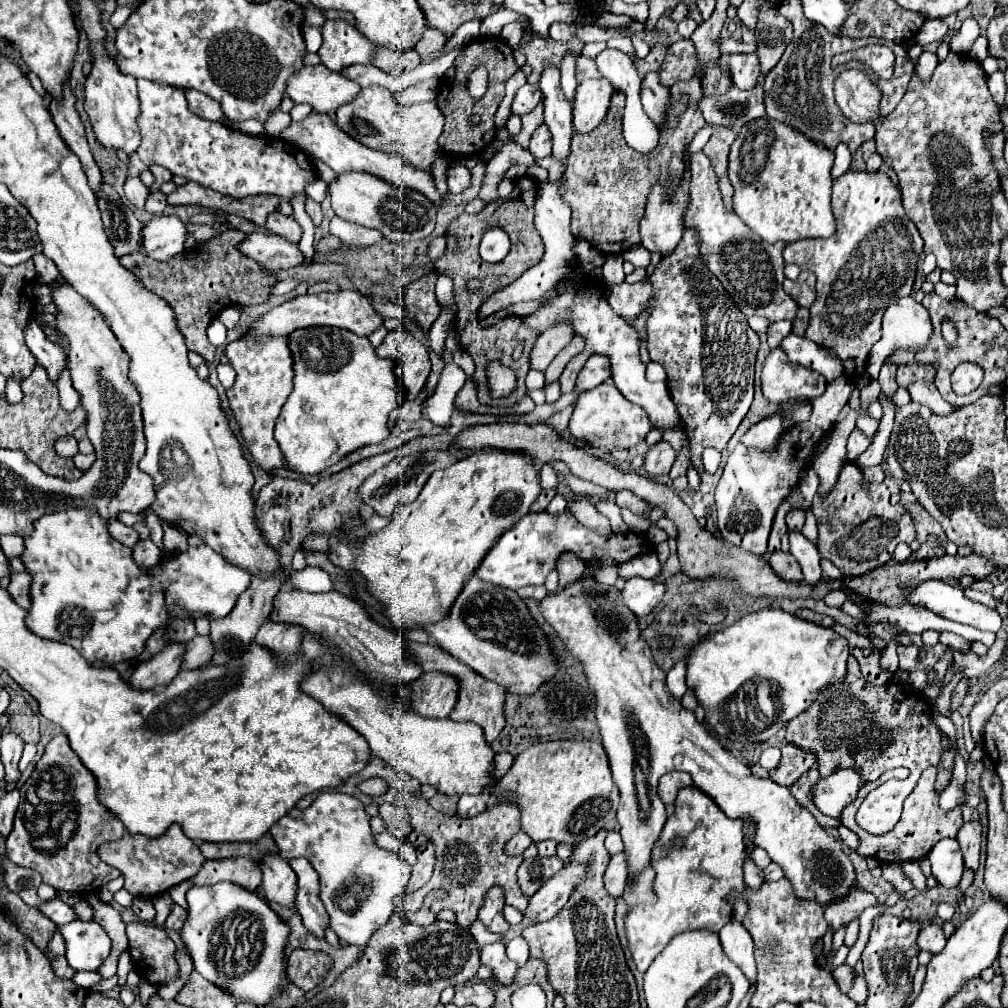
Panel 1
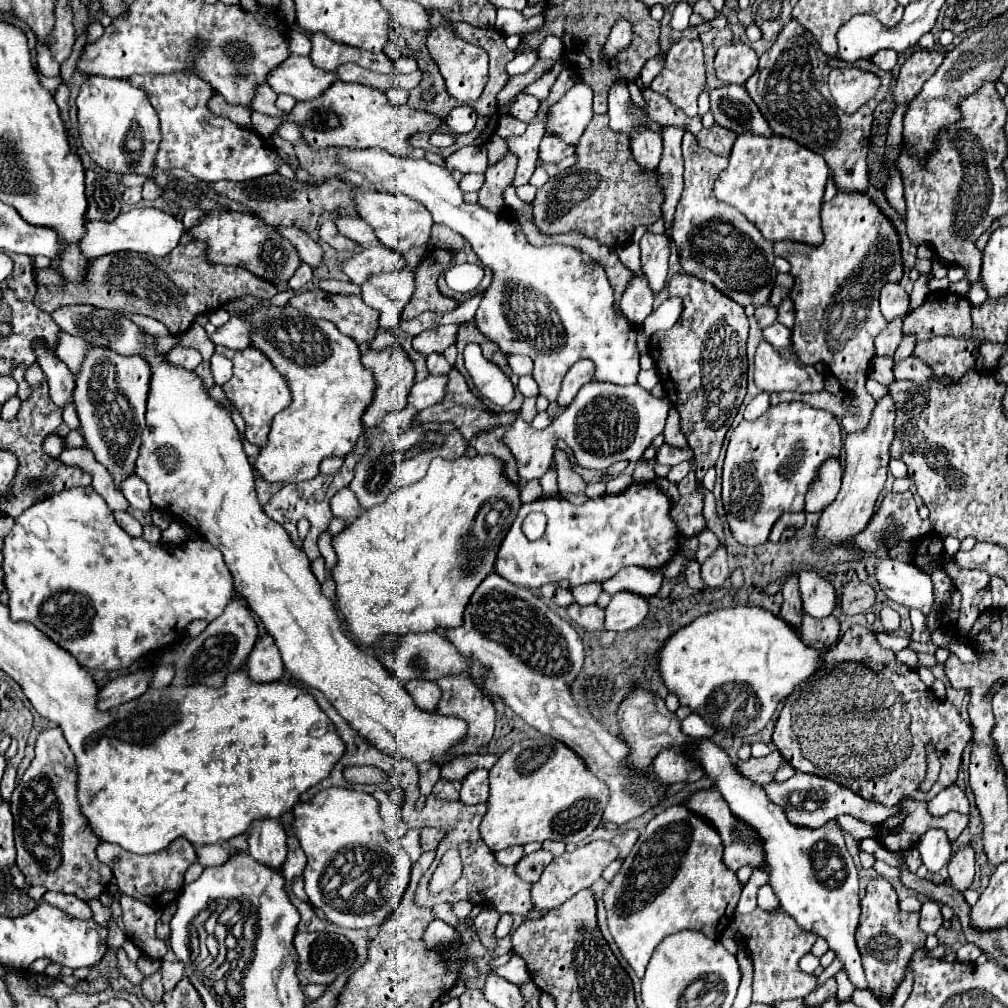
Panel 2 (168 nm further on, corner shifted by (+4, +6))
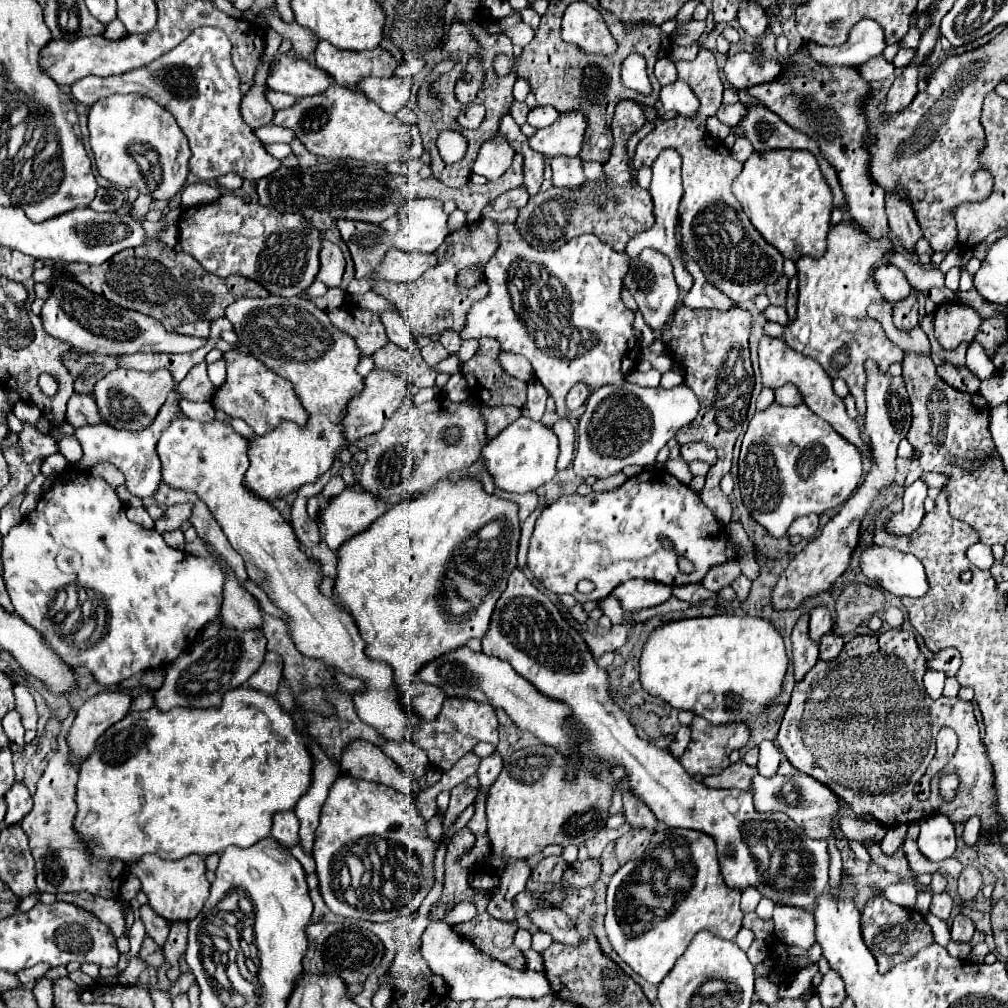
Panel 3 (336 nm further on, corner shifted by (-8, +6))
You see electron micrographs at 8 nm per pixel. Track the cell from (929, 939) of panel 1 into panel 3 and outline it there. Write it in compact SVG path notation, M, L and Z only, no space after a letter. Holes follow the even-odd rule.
M947 892L933 894L931 914L935 914L935 916L937 916L937 918L941 918L941 920L949 920L951 910L953 910L953 902L951 902L951 896L949 896Z

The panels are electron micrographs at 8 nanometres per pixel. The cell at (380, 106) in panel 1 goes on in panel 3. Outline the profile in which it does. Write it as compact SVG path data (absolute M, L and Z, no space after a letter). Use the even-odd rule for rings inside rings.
M331 84L327 92L301 98L293 108L275 112L273 124L291 128L305 148L315 156L325 158L353 158L363 162L397 162L419 158L423 154L419 128L399 122L393 114L383 112L361 90L351 90Z

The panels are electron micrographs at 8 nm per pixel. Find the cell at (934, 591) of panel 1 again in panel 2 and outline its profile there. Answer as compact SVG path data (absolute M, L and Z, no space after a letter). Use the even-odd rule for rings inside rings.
M885 556L875 562L875 576L879 588L897 604L917 608L923 614L931 612L933 606L933 584L931 578L915 568L913 564L899 562L897 558Z

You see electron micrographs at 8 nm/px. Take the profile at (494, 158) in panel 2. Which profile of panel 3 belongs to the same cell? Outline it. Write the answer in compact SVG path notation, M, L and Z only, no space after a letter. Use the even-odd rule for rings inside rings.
M515 154L511 168L495 182L487 182L483 186L475 186L467 182L467 186L461 188L449 188L443 186L443 182L435 178L421 178L417 174L413 176L395 176L383 170L379 164L367 164L357 160L331 160L325 164L317 164L311 168L285 168L281 166L275 170L275 174L269 174L267 178L261 178L255 182L255 190L259 196L259 204L269 206L279 212L295 212L305 216L315 230L325 234L335 220L347 218L347 220L363 220L371 224L381 224L383 220L395 216L397 208L415 198L439 198L439 200L455 200L459 210L467 212L467 222L475 222L481 218L481 208L489 202L501 196L503 192L517 188L523 182L523 156Z

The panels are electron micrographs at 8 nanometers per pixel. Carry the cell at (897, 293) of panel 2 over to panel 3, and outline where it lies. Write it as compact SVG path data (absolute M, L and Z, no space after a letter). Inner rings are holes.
M879 266L875 270L875 282L879 292L885 296L887 302L897 304L911 294L911 286L905 278L905 274L897 266Z

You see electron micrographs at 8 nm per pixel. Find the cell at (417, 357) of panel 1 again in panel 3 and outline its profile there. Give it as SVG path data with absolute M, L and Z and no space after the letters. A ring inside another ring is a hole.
M371 370L365 378L365 390L363 394L355 396L349 406L347 406L347 416L343 418L343 430L345 430L345 438L347 442L357 442L359 438L367 436L367 434L375 434L383 428L383 424L391 418L391 414L409 400L409 380L401 378L401 374L397 372L389 372L389 370Z

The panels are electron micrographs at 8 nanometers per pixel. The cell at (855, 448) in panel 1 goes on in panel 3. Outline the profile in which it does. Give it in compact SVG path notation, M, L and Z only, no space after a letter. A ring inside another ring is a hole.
M843 220L843 222L831 226L829 238L827 238L827 252L821 258L799 258L799 262L797 262L797 278L799 278L797 320L787 324L783 338L795 352L801 352L801 354L817 360L831 378L843 378L847 382L849 392L855 398L859 416L865 414L865 384L867 384L865 362L873 360L881 366L883 372L887 372L887 368L891 364L901 362L905 356L903 350L899 350L899 346L895 346L887 338L881 322L867 316L867 308L871 304L885 302L885 298L879 294L879 290L875 286L873 276L879 266L891 264L889 258L893 254L895 254L895 248L893 248L891 238L871 238L871 234L867 234L859 222Z

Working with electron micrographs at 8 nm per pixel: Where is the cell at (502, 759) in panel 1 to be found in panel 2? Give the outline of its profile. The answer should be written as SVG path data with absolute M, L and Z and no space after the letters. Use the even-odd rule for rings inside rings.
M473 754L473 756L457 756L453 758L449 764L441 766L441 778L445 780L463 780L471 770L475 768L487 768L491 770L491 766L499 760L497 754Z

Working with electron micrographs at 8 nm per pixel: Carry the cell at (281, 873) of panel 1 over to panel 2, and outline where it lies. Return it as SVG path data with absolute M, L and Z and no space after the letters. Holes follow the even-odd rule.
M255 820L249 830L249 854L271 868L281 868L287 856L287 832L279 820Z

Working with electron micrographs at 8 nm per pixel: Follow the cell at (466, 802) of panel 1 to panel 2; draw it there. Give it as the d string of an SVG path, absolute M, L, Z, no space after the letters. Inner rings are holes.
M477 768L473 772L469 772L463 778L463 786L461 786L461 802L465 804L479 804L487 800L489 794L489 780L487 780L487 770L485 768Z

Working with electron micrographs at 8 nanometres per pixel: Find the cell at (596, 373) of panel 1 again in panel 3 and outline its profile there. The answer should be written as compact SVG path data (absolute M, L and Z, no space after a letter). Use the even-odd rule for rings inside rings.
M575 384L569 394L567 394L567 408L569 410L577 410L585 404L585 400L589 398L589 386L583 386L583 384Z

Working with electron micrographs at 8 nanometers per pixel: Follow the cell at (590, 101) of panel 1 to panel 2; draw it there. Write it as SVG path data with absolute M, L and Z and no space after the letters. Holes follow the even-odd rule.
M575 82L575 86L571 86L565 96L549 108L545 118L545 132L555 134L567 146L575 148L583 136L583 130L593 118L591 102L591 88L583 82Z

